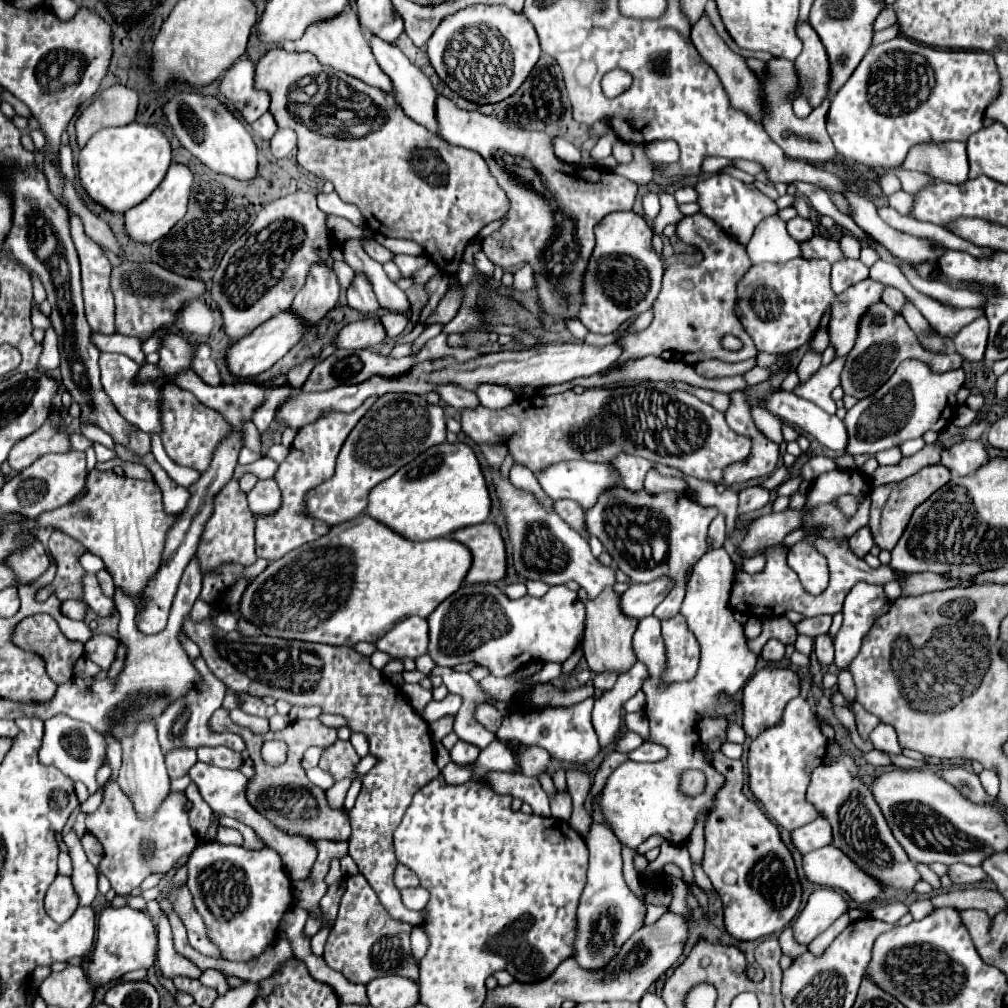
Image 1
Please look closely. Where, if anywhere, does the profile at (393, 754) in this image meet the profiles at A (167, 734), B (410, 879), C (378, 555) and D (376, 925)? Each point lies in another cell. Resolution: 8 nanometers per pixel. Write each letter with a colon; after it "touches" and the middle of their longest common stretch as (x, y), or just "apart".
A: touches (213, 672)
B: touches (392, 878)
C: touches (305, 641)
D: touches (381, 902)

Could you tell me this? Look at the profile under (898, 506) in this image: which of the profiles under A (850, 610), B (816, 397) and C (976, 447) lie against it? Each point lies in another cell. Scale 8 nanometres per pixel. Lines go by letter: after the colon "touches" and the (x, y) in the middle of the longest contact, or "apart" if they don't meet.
A: apart
B: apart
C: touches (946, 468)

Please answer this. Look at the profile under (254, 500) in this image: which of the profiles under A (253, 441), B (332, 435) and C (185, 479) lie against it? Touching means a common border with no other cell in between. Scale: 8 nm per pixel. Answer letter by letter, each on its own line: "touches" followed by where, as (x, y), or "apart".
A: apart
B: touches (280, 500)
C: apart

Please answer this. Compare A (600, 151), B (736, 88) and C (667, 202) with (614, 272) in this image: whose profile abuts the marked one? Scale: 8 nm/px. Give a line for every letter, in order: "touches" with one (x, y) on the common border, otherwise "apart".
A: apart
B: apart
C: touches (654, 247)

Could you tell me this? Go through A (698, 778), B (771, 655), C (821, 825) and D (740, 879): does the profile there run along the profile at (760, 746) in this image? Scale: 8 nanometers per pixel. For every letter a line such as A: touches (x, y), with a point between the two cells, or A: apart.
A: apart
B: apart
C: touches (805, 824)
D: touches (766, 813)

